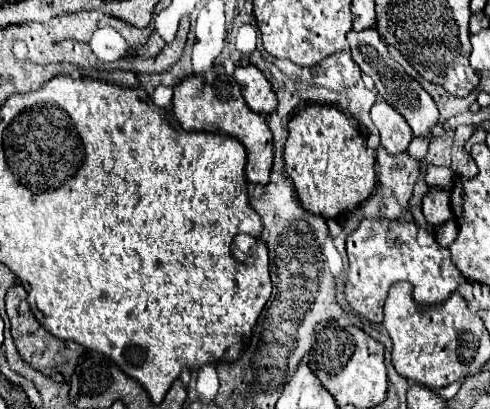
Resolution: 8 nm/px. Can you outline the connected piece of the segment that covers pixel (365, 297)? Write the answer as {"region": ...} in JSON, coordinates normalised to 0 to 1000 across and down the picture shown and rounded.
{"region":[[[743,533],[731,557],[706,582],[706,611],[710,611],[710,670],[706,670],[706,689],[702,689],[702,729],[706,738],[718,748],[718,758],[743,778],[751,778],[755,787],[780,787],[780,748],[792,719],[792,704],[800,689],[812,685],[829,685],[841,694],[841,724],[853,743],[894,743],[918,729],[918,719],[931,714],[931,704],[951,685],[943,675],[943,665],[935,665],[935,655],[922,645],[918,631],[918,611],[902,606],[890,592],[886,567],[873,567],[865,557],[857,557],[853,548],[833,553],[845,543],[812,543],[812,538],[792,538],[792,533]]]}

